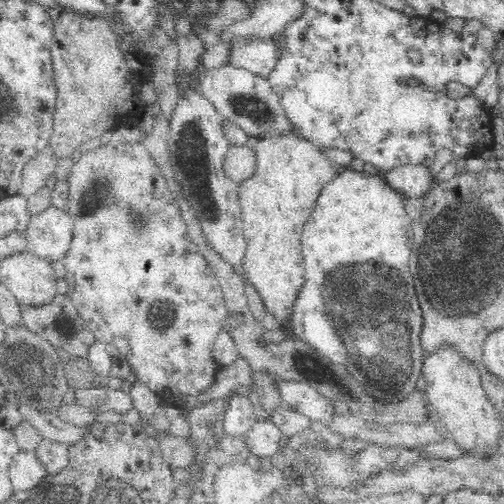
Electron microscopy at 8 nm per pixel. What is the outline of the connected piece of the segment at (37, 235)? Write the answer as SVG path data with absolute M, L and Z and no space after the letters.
M50 206L50 208L46 208L46 210L42 210L28 218L28 225L23 235L26 237L28 250L57 265L61 263L62 256L69 247L72 229L73 220L67 214L66 209L59 210L54 206Z

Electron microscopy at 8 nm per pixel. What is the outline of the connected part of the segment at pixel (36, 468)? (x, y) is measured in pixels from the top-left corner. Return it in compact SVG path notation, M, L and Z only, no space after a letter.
M35 450L18 452L14 457L14 462L10 464L9 470L10 480L26 479L24 484L20 484L20 490L24 490L24 492L34 490L49 476L49 471L37 459Z

